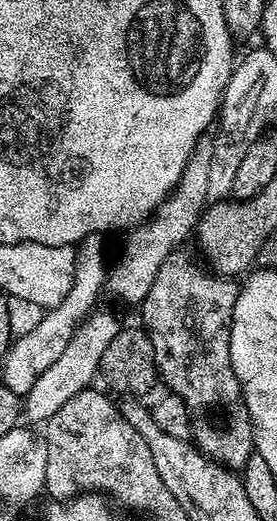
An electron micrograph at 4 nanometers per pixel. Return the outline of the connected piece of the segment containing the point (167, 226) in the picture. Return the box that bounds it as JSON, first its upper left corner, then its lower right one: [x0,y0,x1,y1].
[108,156,208,304]

